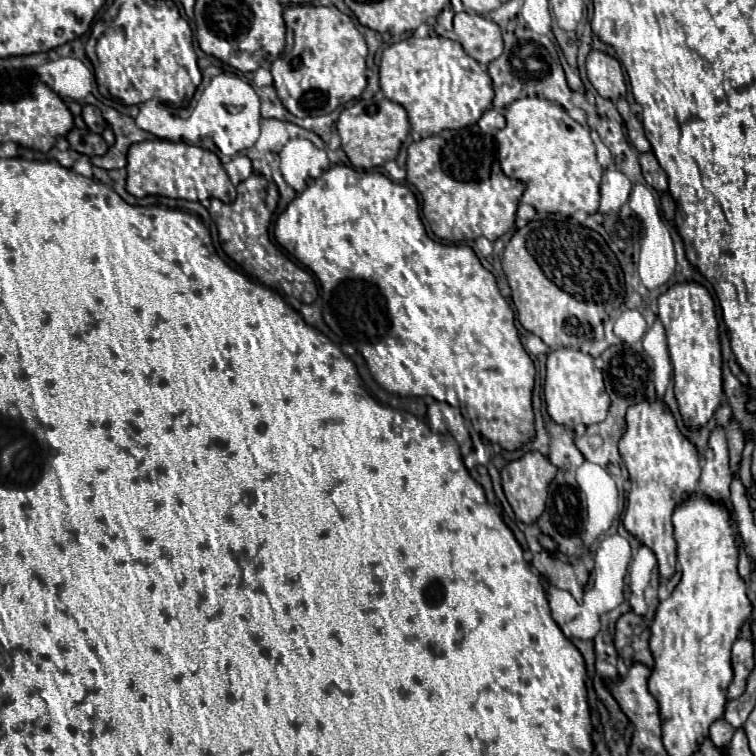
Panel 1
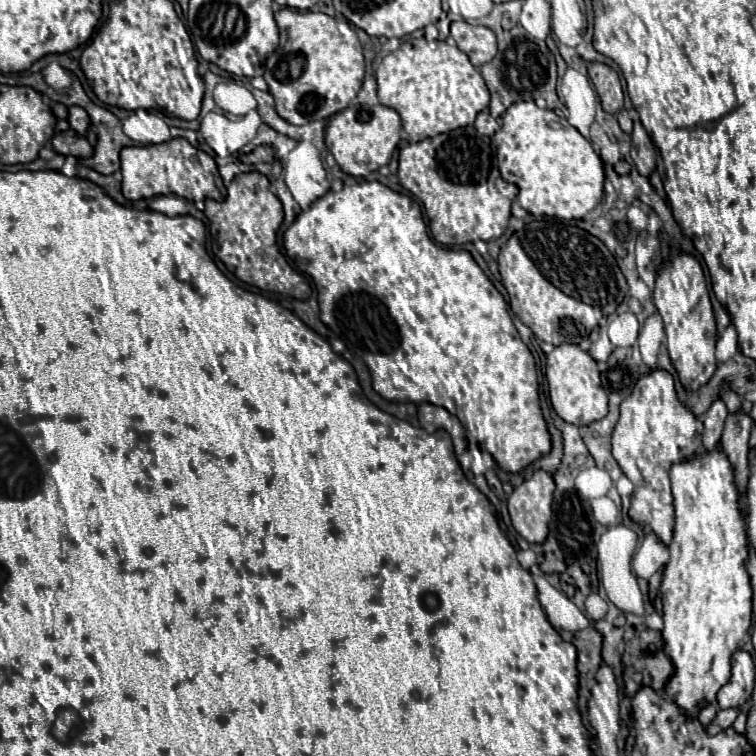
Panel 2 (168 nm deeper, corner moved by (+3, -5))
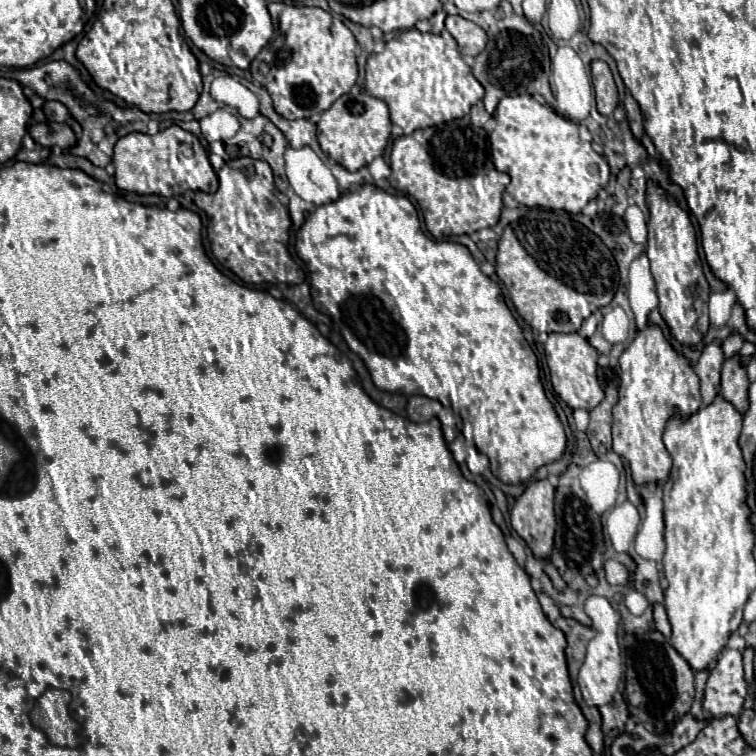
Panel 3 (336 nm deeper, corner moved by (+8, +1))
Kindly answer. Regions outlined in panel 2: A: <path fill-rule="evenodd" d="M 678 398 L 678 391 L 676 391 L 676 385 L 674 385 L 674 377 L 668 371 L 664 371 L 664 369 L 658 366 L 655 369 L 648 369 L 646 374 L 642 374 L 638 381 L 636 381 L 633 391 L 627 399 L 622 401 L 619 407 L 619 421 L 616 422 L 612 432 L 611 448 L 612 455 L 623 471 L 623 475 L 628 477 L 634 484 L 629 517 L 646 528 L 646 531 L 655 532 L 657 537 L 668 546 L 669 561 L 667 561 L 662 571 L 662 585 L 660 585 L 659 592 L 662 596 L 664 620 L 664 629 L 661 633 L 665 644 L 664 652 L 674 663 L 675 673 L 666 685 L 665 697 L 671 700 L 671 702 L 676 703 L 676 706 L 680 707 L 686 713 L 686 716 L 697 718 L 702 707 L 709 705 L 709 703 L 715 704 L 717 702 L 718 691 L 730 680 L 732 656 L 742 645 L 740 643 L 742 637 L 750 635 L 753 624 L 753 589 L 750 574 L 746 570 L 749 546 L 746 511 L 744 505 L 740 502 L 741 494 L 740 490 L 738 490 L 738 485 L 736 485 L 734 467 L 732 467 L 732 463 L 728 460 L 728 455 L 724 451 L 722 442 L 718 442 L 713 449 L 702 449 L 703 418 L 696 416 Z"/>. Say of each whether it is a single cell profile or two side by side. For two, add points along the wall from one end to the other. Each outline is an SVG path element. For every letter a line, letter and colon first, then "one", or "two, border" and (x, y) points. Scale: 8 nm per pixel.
A: two, border (701, 449), (693, 455), (674, 462), (668, 469), (674, 509), (673, 529), (669, 544)

